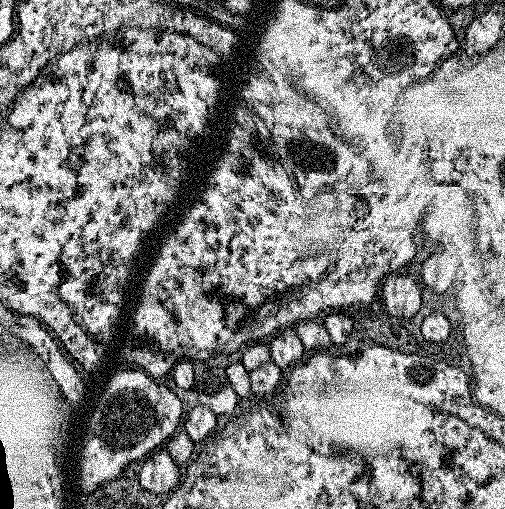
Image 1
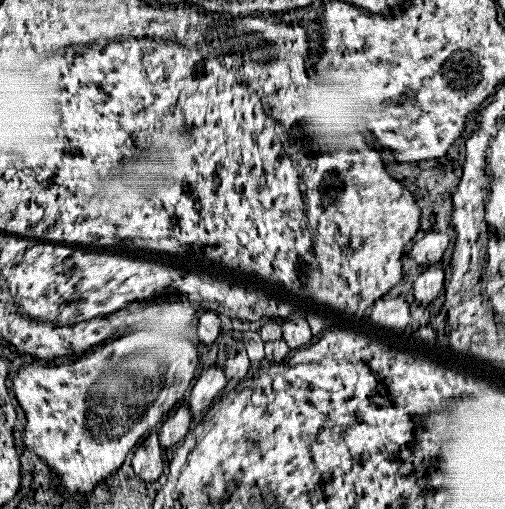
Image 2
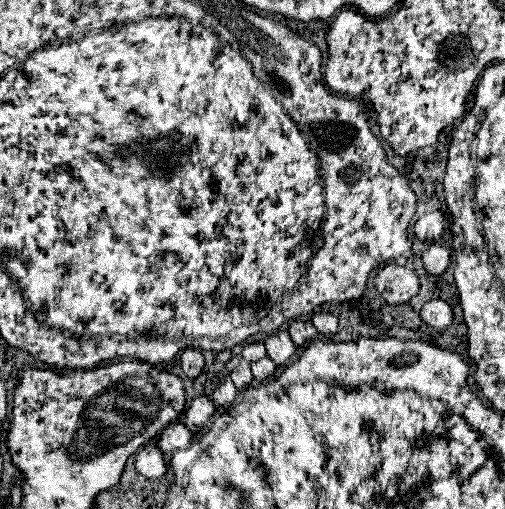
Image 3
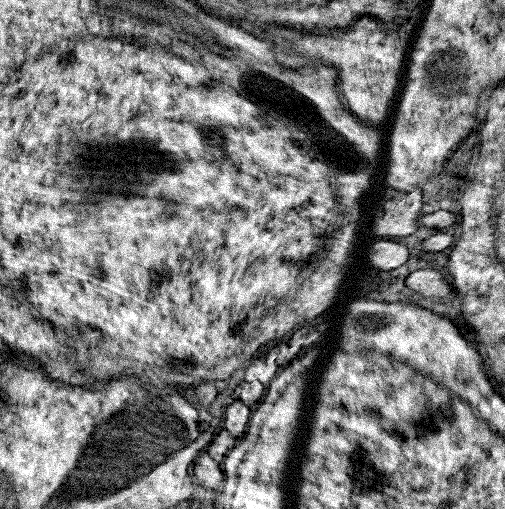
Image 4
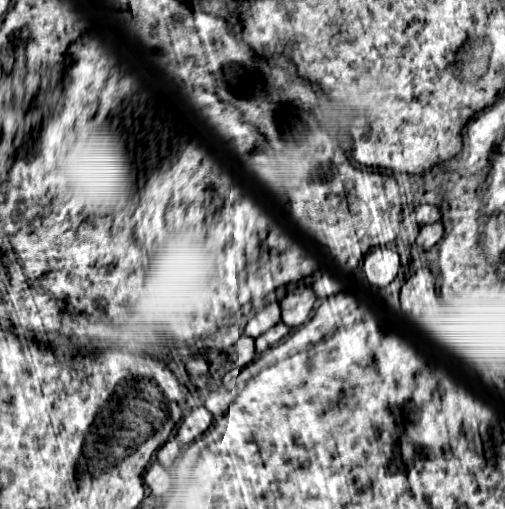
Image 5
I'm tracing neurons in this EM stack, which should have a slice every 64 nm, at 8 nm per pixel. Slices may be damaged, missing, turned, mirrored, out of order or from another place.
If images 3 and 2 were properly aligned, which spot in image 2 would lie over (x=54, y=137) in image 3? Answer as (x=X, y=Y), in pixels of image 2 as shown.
(x=64, y=156)

